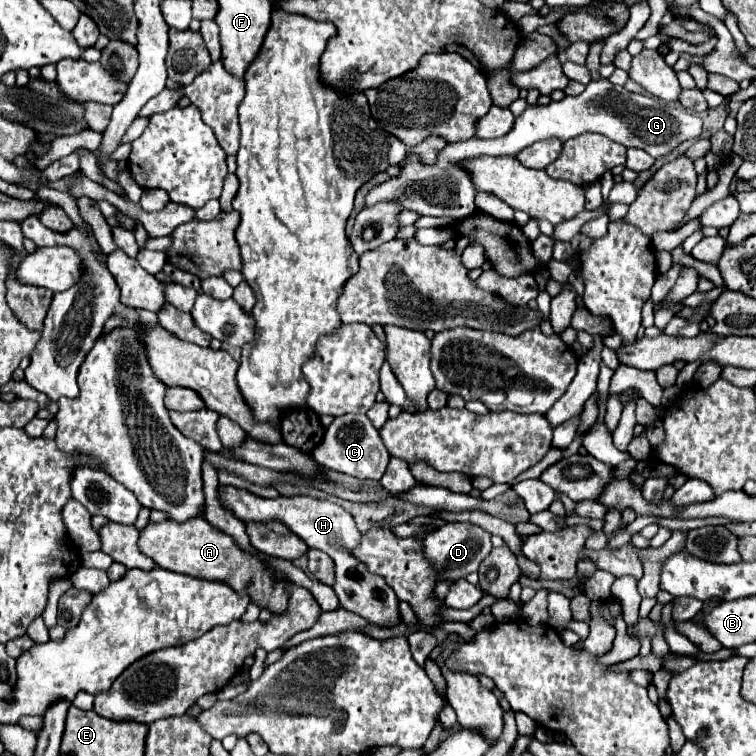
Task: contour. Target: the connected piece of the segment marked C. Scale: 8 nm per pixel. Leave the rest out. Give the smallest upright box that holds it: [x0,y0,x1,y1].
[311,414,391,480]

